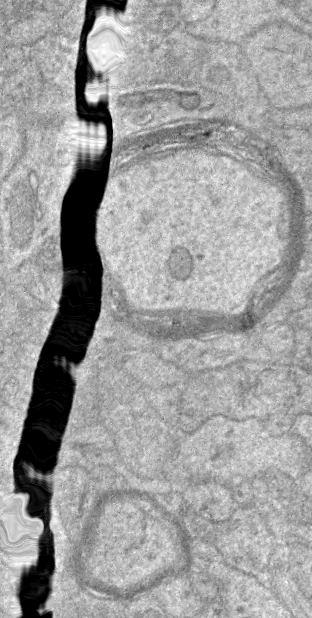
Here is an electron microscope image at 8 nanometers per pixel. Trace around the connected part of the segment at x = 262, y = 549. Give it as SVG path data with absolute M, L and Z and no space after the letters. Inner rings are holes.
M237 506L228 520L215 524L213 545L221 553L228 566L262 578L271 587L271 572L268 571L268 562L274 551L274 537L254 506Z

